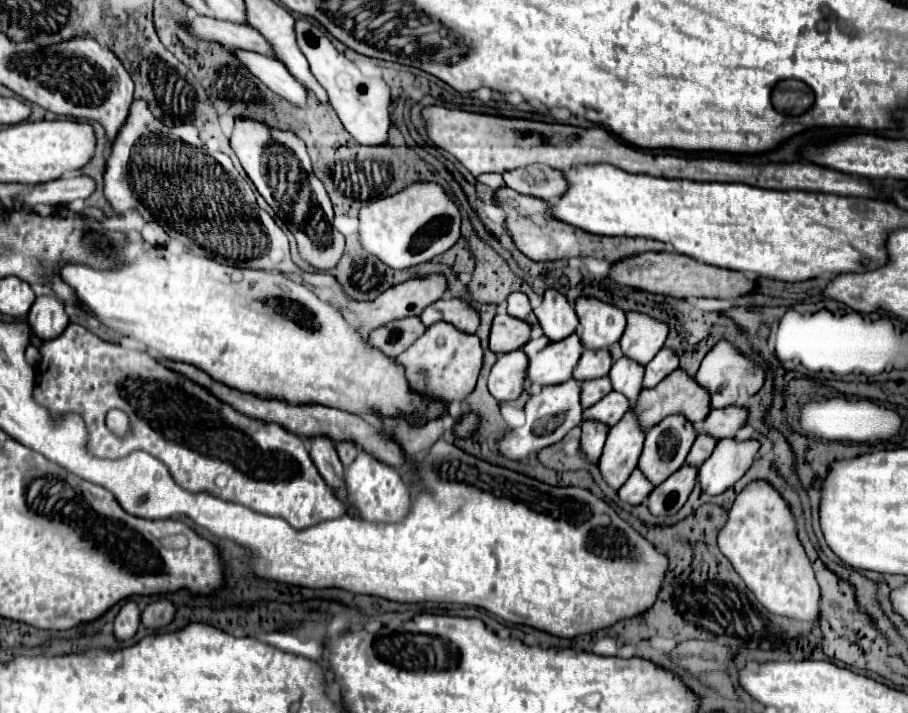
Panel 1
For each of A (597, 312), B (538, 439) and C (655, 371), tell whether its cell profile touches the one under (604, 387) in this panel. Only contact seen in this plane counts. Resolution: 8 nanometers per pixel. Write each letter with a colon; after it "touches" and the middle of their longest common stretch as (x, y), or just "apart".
A: apart
B: touches (579, 396)
C: apart

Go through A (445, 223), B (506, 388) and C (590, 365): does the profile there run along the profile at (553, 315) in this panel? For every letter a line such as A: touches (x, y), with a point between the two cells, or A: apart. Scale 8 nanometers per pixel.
A: apart
B: apart
C: apart

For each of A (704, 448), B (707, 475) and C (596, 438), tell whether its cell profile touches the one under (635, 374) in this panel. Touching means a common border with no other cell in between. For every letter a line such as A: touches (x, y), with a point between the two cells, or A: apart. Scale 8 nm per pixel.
A: apart
B: apart
C: apart

